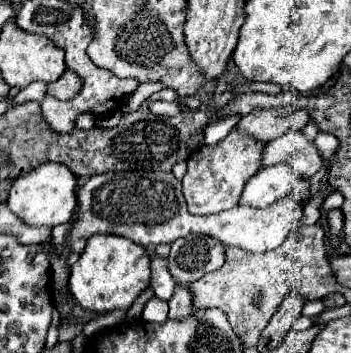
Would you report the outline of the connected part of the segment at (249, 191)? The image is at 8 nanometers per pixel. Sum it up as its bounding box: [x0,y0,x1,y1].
[241,163,311,207]

